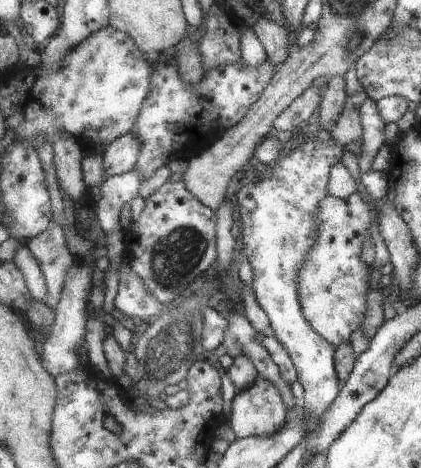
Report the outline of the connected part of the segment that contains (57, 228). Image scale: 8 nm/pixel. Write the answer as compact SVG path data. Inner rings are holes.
M54 219L44 233L33 240L29 240L27 244L40 260L47 277L50 291L48 291L46 304L56 312L60 301L62 301L62 293L64 293L64 287L66 287L68 273L70 273L72 263L74 263L74 256L70 255L68 241L66 241L66 231Z

